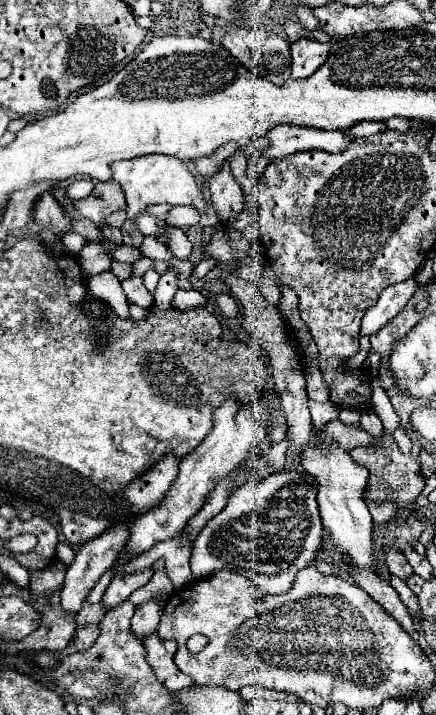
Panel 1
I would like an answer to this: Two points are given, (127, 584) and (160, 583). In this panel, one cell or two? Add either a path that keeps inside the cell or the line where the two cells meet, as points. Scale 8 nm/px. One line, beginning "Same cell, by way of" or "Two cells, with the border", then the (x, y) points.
Two cells, with the border (128, 599), (135, 590), (145, 586), (152, 579), (155, 572)

